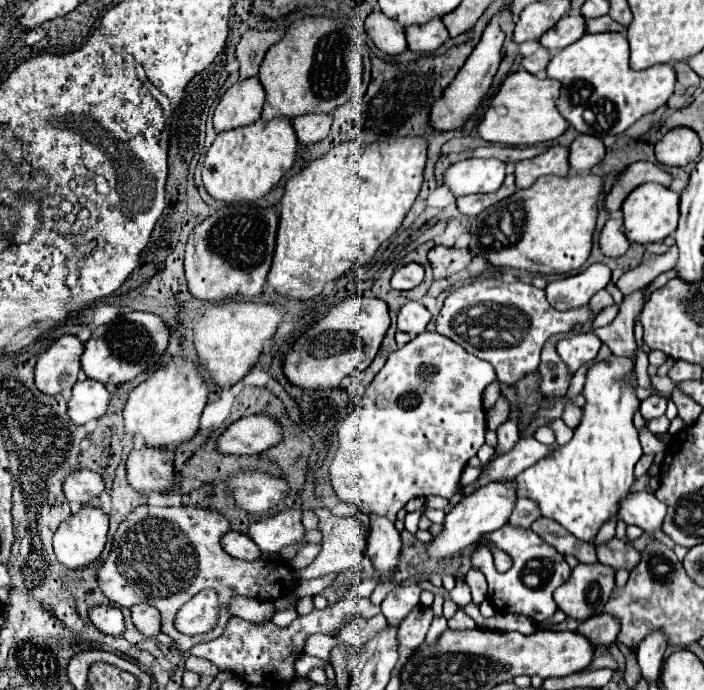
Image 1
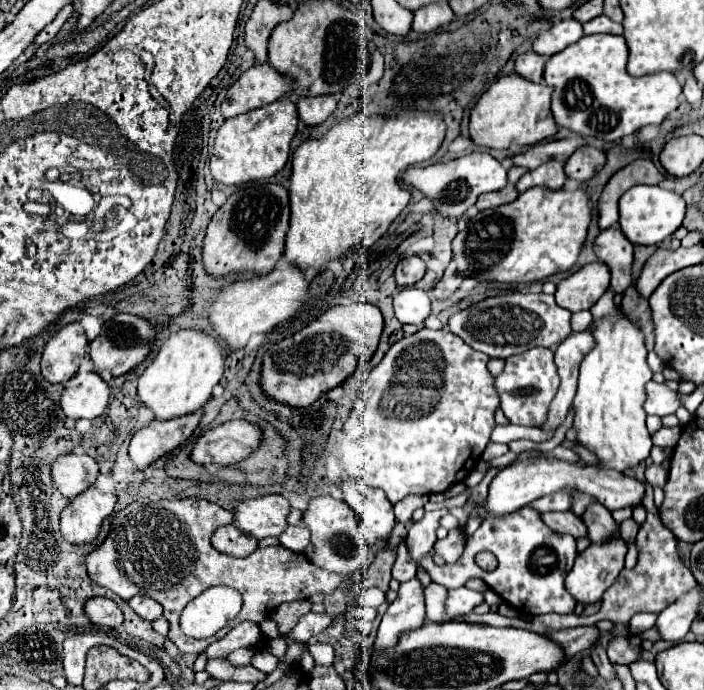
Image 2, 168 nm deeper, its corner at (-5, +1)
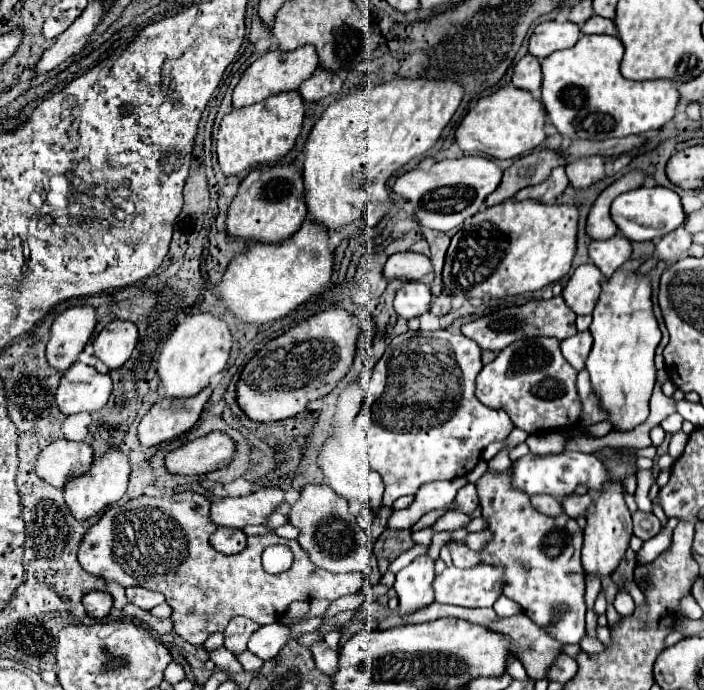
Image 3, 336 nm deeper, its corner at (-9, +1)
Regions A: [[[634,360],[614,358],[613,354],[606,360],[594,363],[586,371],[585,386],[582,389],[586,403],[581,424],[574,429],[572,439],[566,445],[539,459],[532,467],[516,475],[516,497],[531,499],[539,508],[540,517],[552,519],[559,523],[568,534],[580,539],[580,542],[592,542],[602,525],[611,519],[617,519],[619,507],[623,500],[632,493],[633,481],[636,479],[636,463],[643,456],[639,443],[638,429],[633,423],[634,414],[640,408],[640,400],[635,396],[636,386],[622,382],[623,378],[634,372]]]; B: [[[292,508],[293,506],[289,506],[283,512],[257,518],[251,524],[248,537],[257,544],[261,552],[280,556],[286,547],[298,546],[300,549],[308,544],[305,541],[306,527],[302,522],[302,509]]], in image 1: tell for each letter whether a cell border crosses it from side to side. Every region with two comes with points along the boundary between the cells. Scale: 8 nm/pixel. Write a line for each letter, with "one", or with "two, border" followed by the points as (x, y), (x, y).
A: one
B: one

